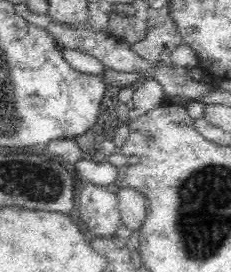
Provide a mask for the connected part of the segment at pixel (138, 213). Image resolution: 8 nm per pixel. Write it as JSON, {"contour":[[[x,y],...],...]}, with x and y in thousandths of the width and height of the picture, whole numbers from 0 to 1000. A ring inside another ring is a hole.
{"contour":[[[519,691],[498,702],[511,717],[532,853],[558,860],[602,849],[606,860],[606,838],[636,794],[628,724],[580,691]]]}

